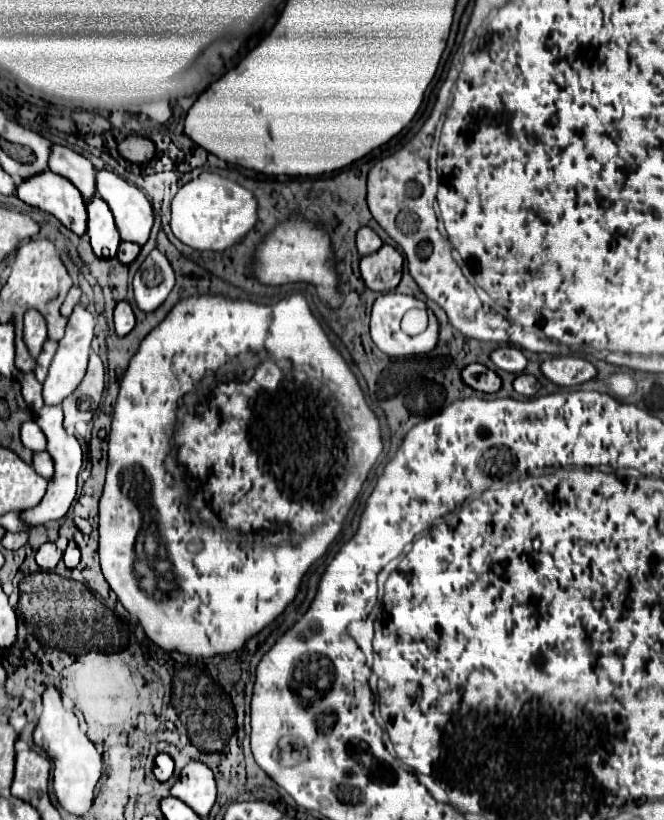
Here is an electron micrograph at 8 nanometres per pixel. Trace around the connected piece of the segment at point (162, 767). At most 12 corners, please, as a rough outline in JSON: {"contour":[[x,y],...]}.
{"contour":[[157,755],[153,773],[159,781],[173,775],[173,759]]}

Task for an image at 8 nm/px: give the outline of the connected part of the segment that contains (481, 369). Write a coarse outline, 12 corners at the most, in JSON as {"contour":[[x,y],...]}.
{"contour":[[479,363],[467,365],[461,377],[471,389],[497,393],[501,379]]}

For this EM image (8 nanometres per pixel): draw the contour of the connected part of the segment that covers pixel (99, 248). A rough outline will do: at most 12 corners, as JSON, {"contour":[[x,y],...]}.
{"contour":[[101,197],[87,205],[93,253],[113,259],[121,239]]}

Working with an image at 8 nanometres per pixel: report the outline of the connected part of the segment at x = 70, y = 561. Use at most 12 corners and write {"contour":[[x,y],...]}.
{"contour":[[71,541],[63,553],[63,563],[69,569],[79,565],[81,553]]}

